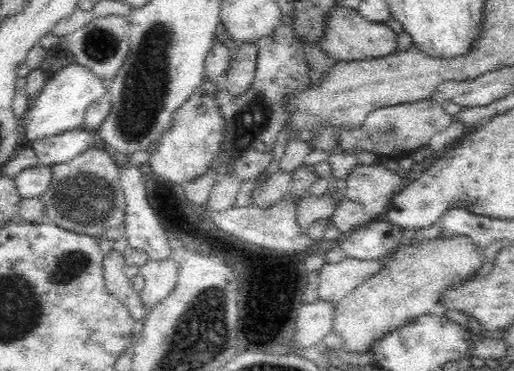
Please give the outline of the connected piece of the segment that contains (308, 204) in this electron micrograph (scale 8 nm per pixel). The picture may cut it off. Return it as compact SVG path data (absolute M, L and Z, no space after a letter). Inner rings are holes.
M329 190L320 197L316 197L312 192L306 194L296 207L296 220L300 224L300 229L305 232L313 221L330 217L338 204L338 199Z

